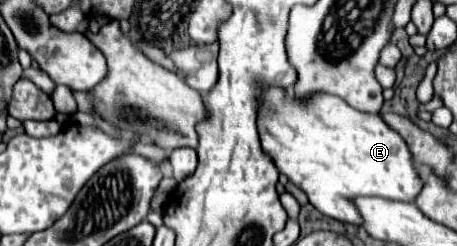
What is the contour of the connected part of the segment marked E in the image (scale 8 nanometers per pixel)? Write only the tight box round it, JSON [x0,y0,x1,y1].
[259,89,423,227]

